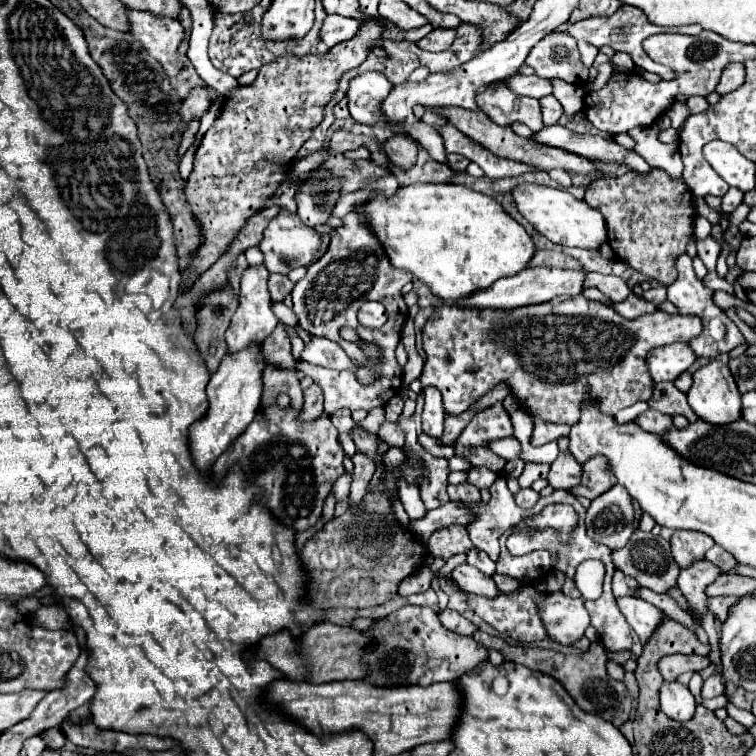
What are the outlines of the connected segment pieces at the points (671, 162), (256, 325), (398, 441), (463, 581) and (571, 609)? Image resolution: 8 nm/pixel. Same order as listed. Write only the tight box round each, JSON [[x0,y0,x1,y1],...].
[[630,126,682,178],[226,266,278,354],[378,420,404,448],[452,564,500,598],[538,592,590,644]]

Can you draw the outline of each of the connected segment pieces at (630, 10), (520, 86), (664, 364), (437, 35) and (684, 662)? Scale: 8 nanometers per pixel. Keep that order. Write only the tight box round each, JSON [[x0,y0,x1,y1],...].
[[558,4,702,80],[502,74,552,98],[646,342,696,384],[416,28,456,52],[658,654,710,680]]

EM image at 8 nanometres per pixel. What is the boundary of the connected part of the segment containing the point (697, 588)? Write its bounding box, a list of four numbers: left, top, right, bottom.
[678,560,722,624]

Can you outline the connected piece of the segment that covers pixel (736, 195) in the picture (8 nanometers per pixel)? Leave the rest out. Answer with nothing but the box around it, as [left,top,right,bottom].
[722,188,744,214]

